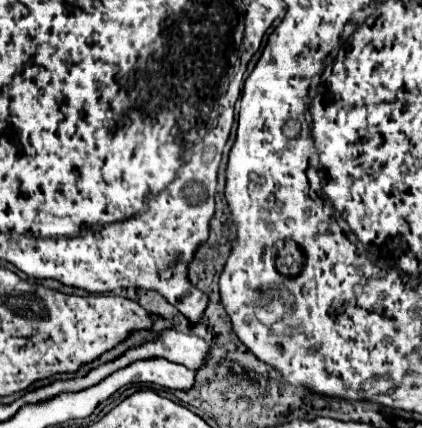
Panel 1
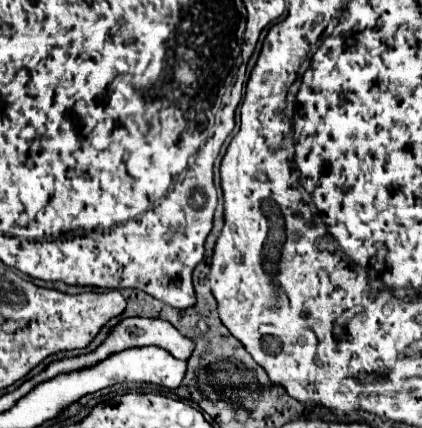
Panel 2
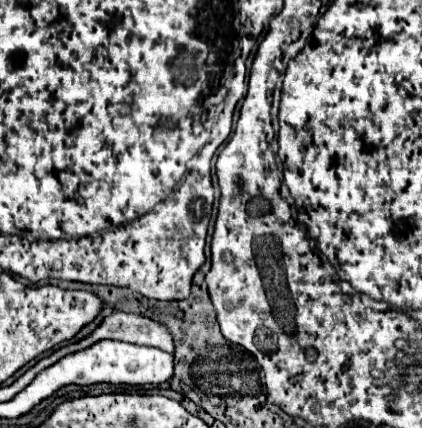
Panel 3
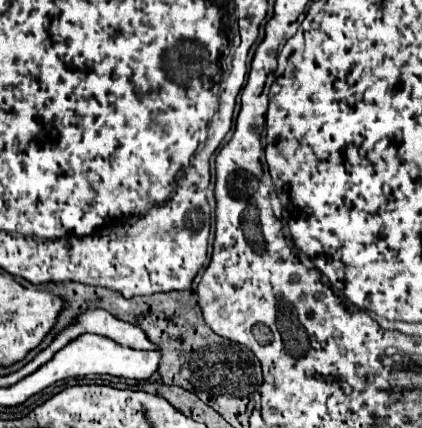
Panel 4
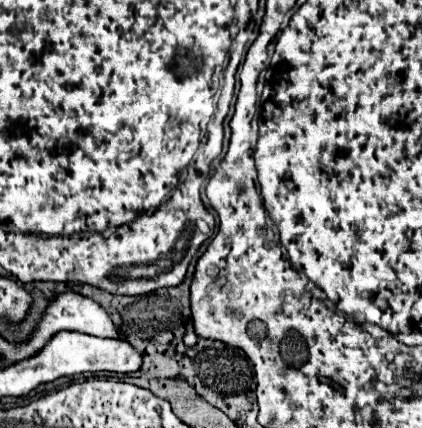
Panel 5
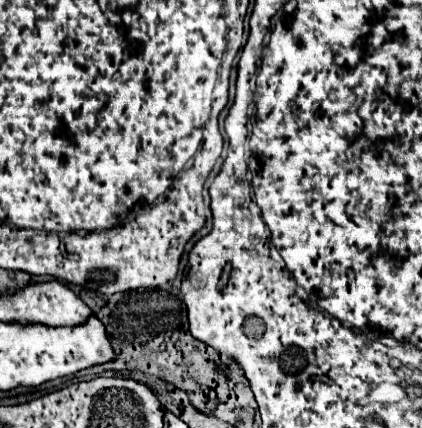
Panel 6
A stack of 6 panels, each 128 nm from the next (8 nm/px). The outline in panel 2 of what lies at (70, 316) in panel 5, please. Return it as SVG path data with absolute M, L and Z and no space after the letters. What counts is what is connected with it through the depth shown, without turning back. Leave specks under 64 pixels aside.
M122 318L110 332L108 332L108 338L94 350L94 352L86 352L82 356L74 356L74 358L62 358L62 360L54 360L52 364L48 364L40 376L36 376L36 384L44 382L44 380L50 380L52 376L60 374L60 372L70 372L72 368L84 368L86 364L96 364L96 360L104 360L104 356L110 356L112 352L116 350L124 350L124 348L130 348L130 346L160 346L164 350L168 350L172 356L180 358L180 360L186 360L190 354L192 354L192 348L194 344L182 336L170 322L166 320L158 320L158 318Z

